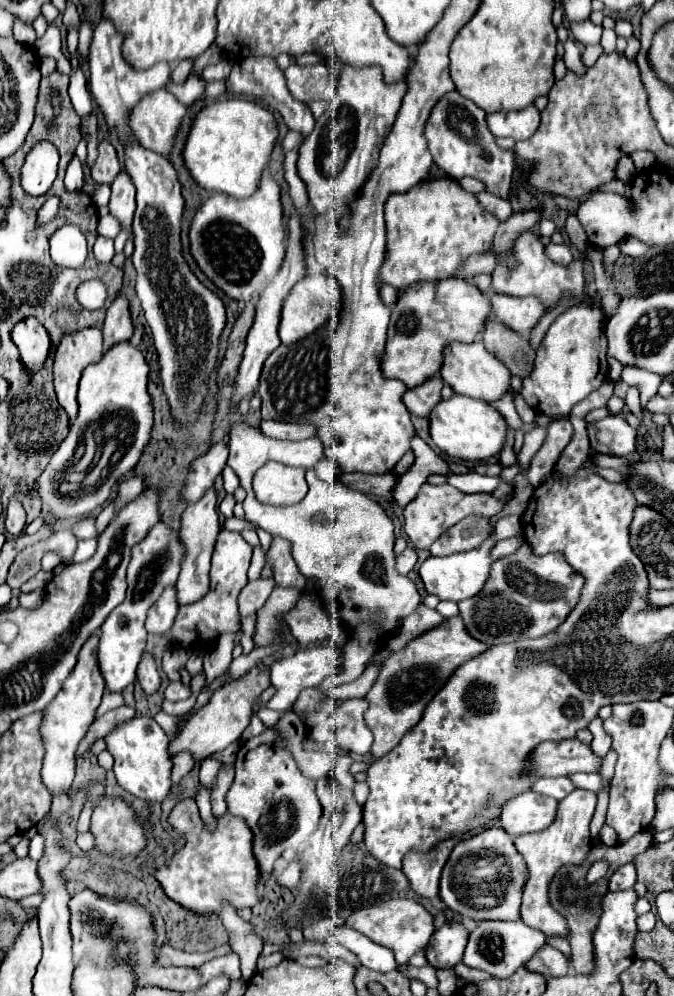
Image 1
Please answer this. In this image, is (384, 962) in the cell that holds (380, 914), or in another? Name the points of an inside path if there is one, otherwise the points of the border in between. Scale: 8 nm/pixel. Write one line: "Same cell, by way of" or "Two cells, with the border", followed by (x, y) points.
Two cells, with the border (345, 922), (346, 926), (361, 932), (372, 942), (392, 950), (398, 966)

